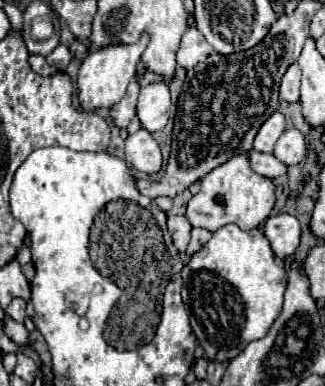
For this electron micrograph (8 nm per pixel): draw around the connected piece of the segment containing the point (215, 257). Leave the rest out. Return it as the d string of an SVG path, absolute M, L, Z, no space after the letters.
M236 224L222 226L212 234L212 238L196 252L190 262L182 270L182 300L190 310L190 324L192 330L200 342L200 346L206 352L208 360L216 362L230 362L236 358L252 340L264 338L270 330L272 322L278 318L284 302L284 290L286 290L286 272L284 262L274 256L268 238L258 230L244 232Z

